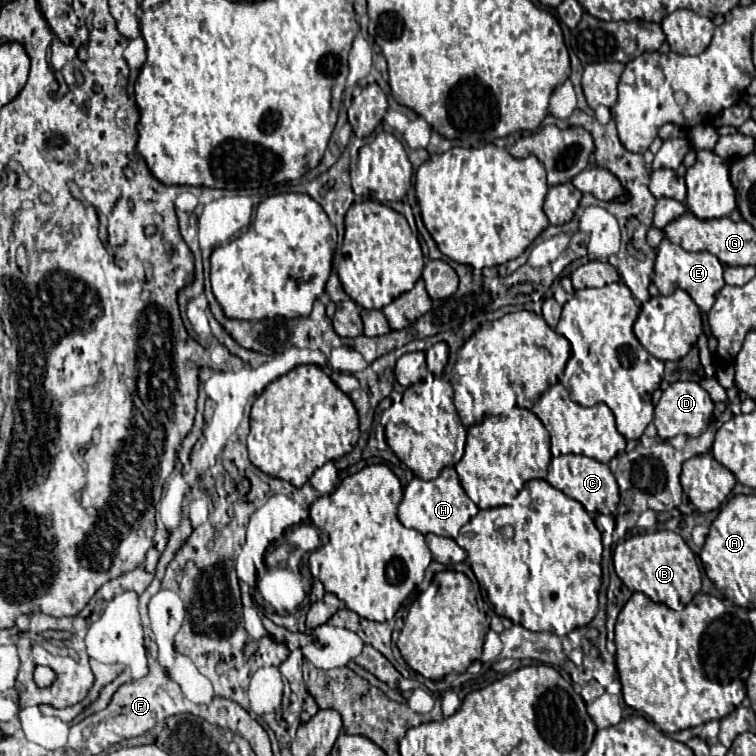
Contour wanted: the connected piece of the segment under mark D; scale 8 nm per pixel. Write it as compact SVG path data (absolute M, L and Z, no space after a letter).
M675 382L667 390L663 390L659 404L655 406L655 426L661 440L671 440L677 434L685 436L701 436L707 430L707 422L713 414L713 400L707 390L697 382Z

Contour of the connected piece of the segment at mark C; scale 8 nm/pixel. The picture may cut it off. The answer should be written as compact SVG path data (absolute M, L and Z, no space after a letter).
M567 454L567 456L557 456L549 464L549 474L547 482L561 490L565 496L581 502L587 512L601 512L601 514L611 514L617 508L619 502L619 488L615 482L613 472L609 470L607 464L597 462L589 456L577 456L577 454Z

